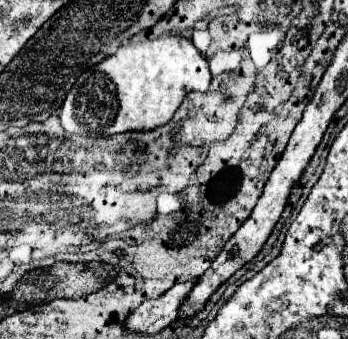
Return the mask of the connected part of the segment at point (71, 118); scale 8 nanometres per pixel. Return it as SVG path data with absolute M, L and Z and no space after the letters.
M157 36L153 40L145 40L139 44L123 42L115 54L107 56L99 64L91 66L83 72L83 76L69 90L63 106L61 106L61 124L71 134L81 136L111 136L127 130L149 130L161 124L167 124L175 110L179 108L183 96L191 90L205 92L211 84L211 72L205 56L193 46L193 42L185 36Z

